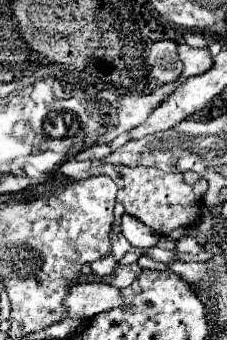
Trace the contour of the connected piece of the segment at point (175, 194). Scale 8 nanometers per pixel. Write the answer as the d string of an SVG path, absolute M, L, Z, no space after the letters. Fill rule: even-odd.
M71 159L63 163L63 176L70 180L78 181L97 175L109 175L118 186L117 201L125 207L125 211L141 219L157 235L165 235L165 231L173 231L177 227L191 227L199 221L199 215L201 215L199 199L195 197L191 187L183 181L181 173L165 173L154 167L117 167L117 165L107 165L101 161Z

